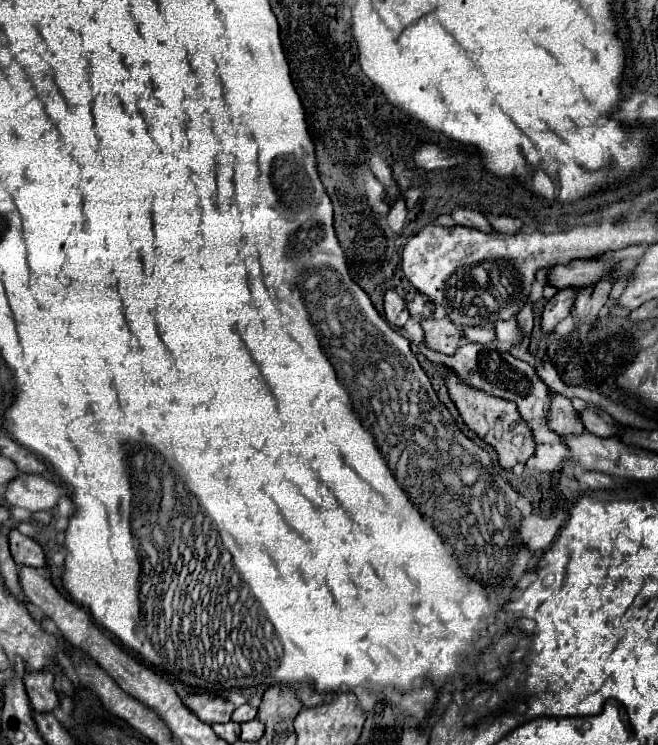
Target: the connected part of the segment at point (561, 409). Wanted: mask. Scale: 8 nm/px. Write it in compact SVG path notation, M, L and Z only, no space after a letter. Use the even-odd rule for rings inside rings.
M557 394L551 398L551 410L549 410L549 428L561 436L567 434L579 434L587 432L579 412L573 408L571 400Z

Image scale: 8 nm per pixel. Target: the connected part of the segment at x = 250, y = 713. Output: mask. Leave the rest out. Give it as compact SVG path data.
M243 704L243 706L239 706L235 712L233 712L233 720L237 722L237 724L241 724L241 722L245 722L245 720L251 720L251 718L255 718L257 716L257 708L253 708L253 706L249 706L249 704Z

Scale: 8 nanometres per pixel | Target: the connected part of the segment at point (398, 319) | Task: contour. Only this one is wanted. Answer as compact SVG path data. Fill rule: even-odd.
M391 288L385 294L385 318L391 326L403 328L405 322L409 320L409 310L407 310L407 302Z

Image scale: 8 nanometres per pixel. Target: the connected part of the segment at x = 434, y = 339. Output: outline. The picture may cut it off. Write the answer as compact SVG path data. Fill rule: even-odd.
M427 318L421 322L421 326L429 348L443 354L453 354L459 348L459 340L463 338L463 334L461 334L461 328L455 326L449 318L443 318L443 320Z

